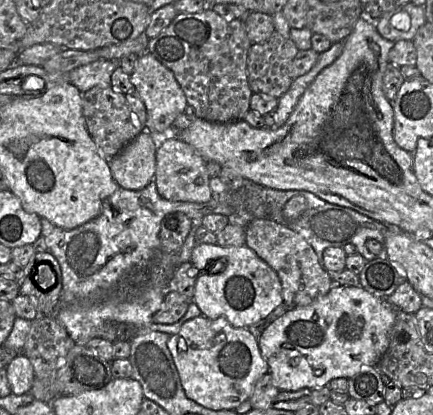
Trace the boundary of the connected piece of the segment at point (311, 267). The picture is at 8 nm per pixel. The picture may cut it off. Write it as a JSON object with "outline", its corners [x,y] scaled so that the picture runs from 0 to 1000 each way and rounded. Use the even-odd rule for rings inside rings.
{"outline":[[[587,525],[568,547],[566,590],[640,658],[651,687],[654,733],[665,742],[681,737],[679,718],[691,706],[704,706],[727,723],[767,692],[764,665],[744,641],[721,593],[658,537],[624,525]]]}

